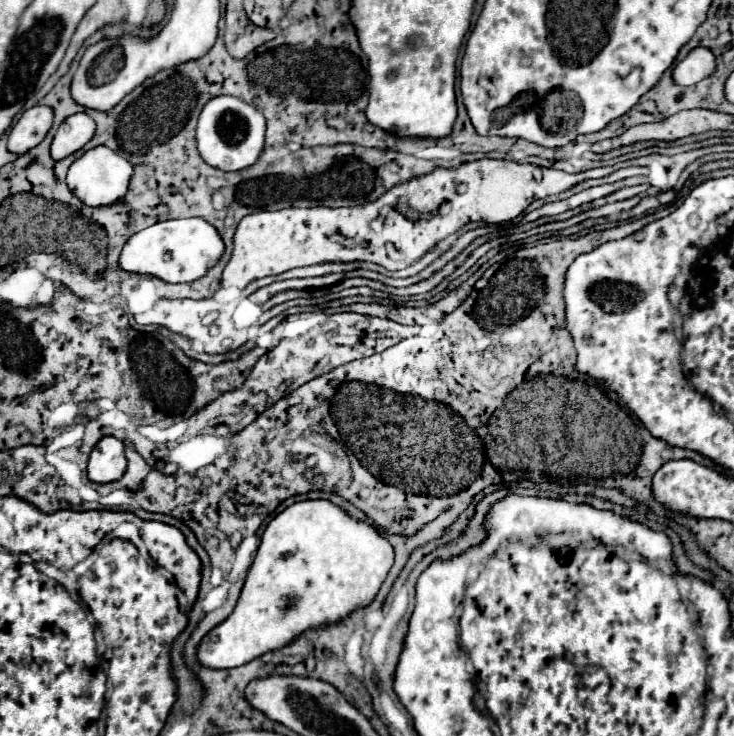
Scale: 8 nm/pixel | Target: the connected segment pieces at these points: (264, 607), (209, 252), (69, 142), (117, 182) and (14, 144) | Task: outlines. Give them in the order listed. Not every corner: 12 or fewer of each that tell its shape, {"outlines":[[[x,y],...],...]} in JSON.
{"outlines":[[[329,500],[267,524],[233,614],[235,668],[375,600],[393,548]],[[203,218],[165,220],[133,234],[127,272],[193,282],[225,244]],[[85,112],[69,116],[51,144],[61,160],[81,150],[95,134]],[[107,146],[69,166],[67,186],[87,206],[127,194],[133,166]],[[33,106],[9,132],[9,152],[25,154],[51,130],[53,108]]]}

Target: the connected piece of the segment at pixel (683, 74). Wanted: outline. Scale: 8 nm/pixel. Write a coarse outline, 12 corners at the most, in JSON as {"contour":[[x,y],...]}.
{"contour":[[709,48],[691,50],[673,70],[681,86],[715,72]]}

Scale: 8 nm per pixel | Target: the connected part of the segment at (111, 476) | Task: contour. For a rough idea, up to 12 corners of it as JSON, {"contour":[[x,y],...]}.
{"contour":[[103,436],[89,458],[89,480],[123,476],[123,442]]}

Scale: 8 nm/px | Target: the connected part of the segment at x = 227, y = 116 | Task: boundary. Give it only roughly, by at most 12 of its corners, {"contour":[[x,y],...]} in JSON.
{"contour":[[215,96],[195,138],[209,166],[253,166],[265,118],[241,98]]}

